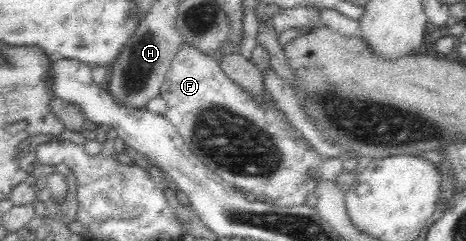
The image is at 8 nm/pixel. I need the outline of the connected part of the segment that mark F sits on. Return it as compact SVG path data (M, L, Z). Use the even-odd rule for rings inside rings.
M184 42L179 47L177 57L171 62L159 96L168 105L165 119L177 128L191 152L229 186L257 201L268 202L274 206L294 208L305 205L310 196L317 195L315 189L318 178L314 173L319 171L326 159L317 153L302 134L286 120L286 116L275 104L270 92L268 90L265 92L267 95L263 99L247 93L246 89L239 87L219 67L215 58Z

